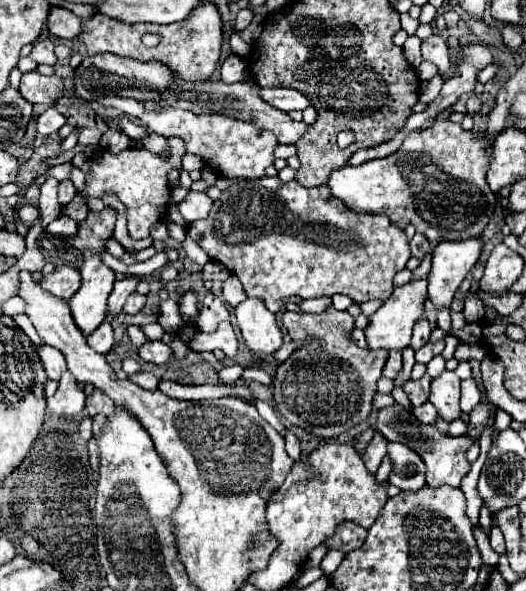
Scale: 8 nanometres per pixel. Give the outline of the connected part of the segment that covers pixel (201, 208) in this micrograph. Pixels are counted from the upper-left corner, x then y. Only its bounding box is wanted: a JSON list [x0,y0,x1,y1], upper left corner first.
[179,191,213,223]

